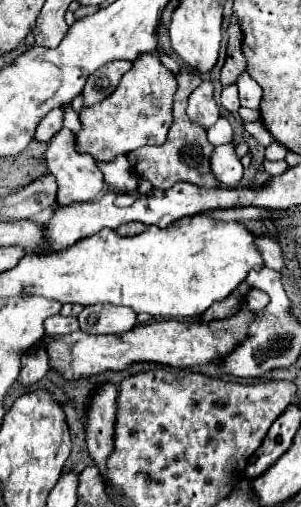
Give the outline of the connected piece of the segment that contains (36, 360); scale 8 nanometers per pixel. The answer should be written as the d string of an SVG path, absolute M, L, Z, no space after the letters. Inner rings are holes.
M37 350L31 356L25 356L25 360L21 360L21 372L17 382L21 386L33 386L35 382L39 382L45 374L49 372L49 360L45 350Z

